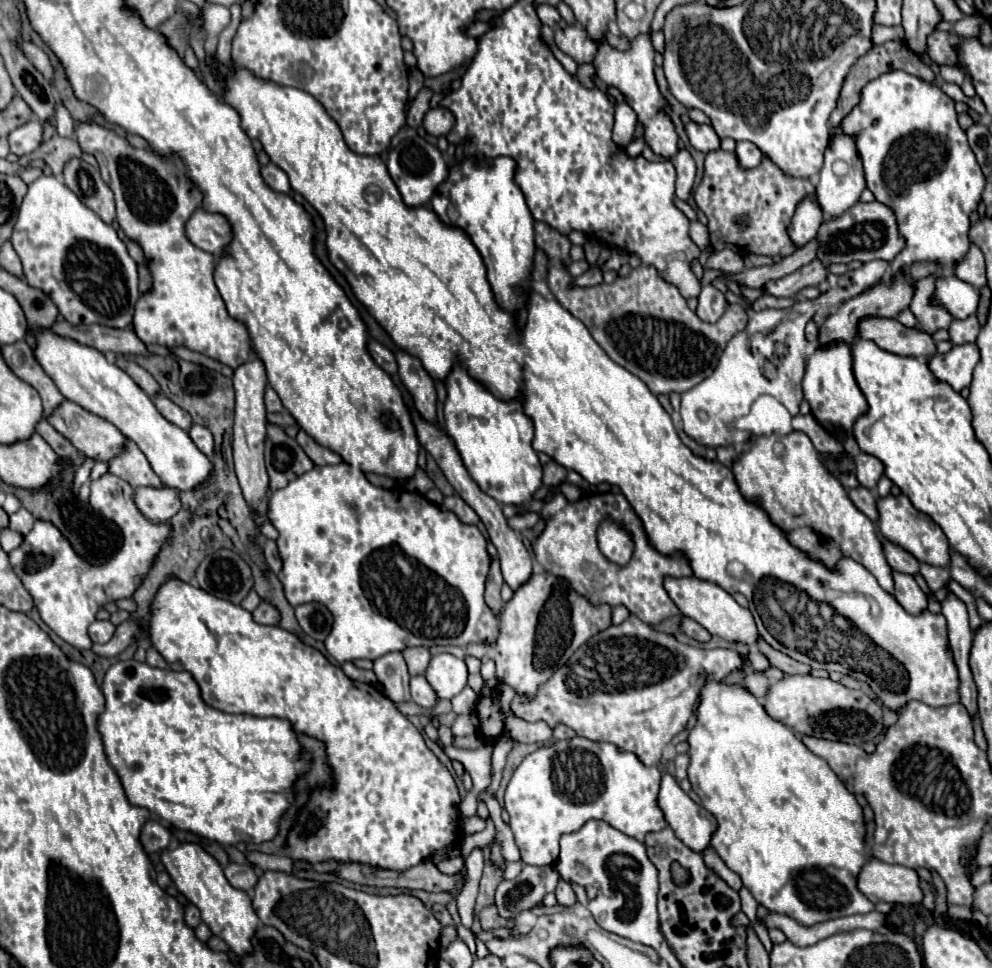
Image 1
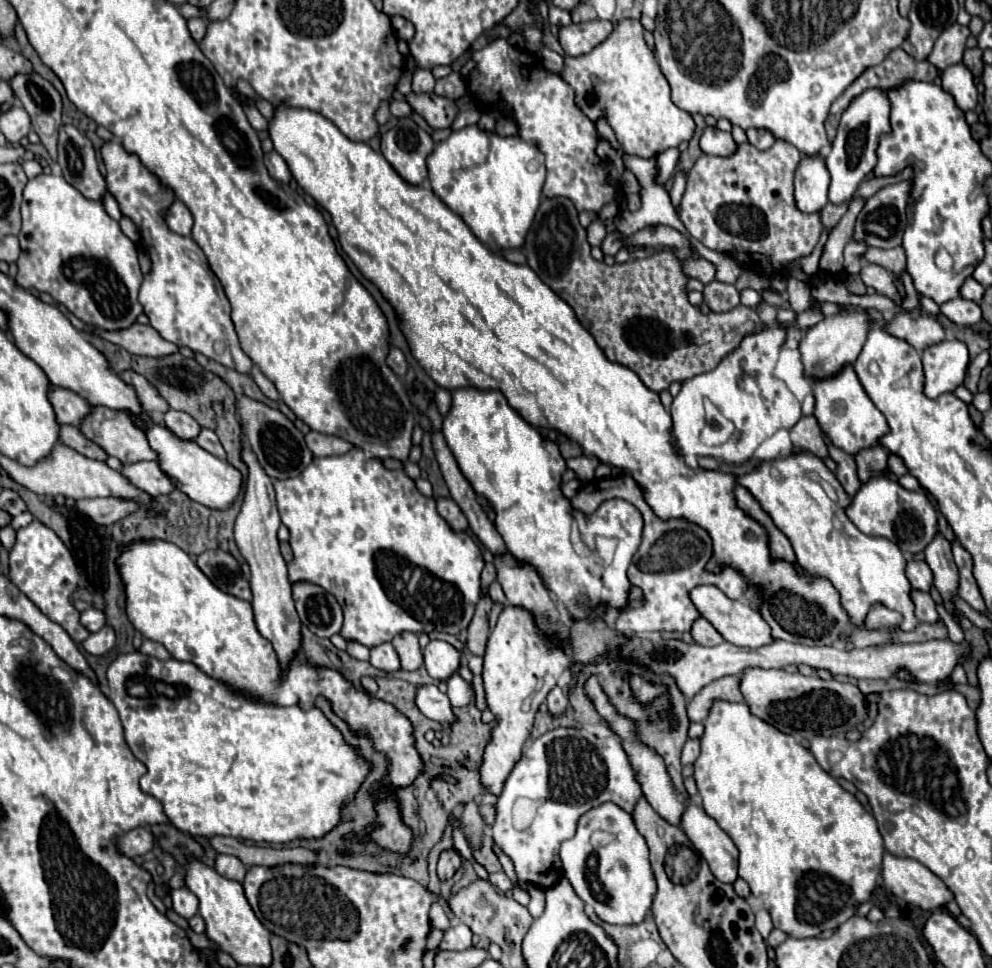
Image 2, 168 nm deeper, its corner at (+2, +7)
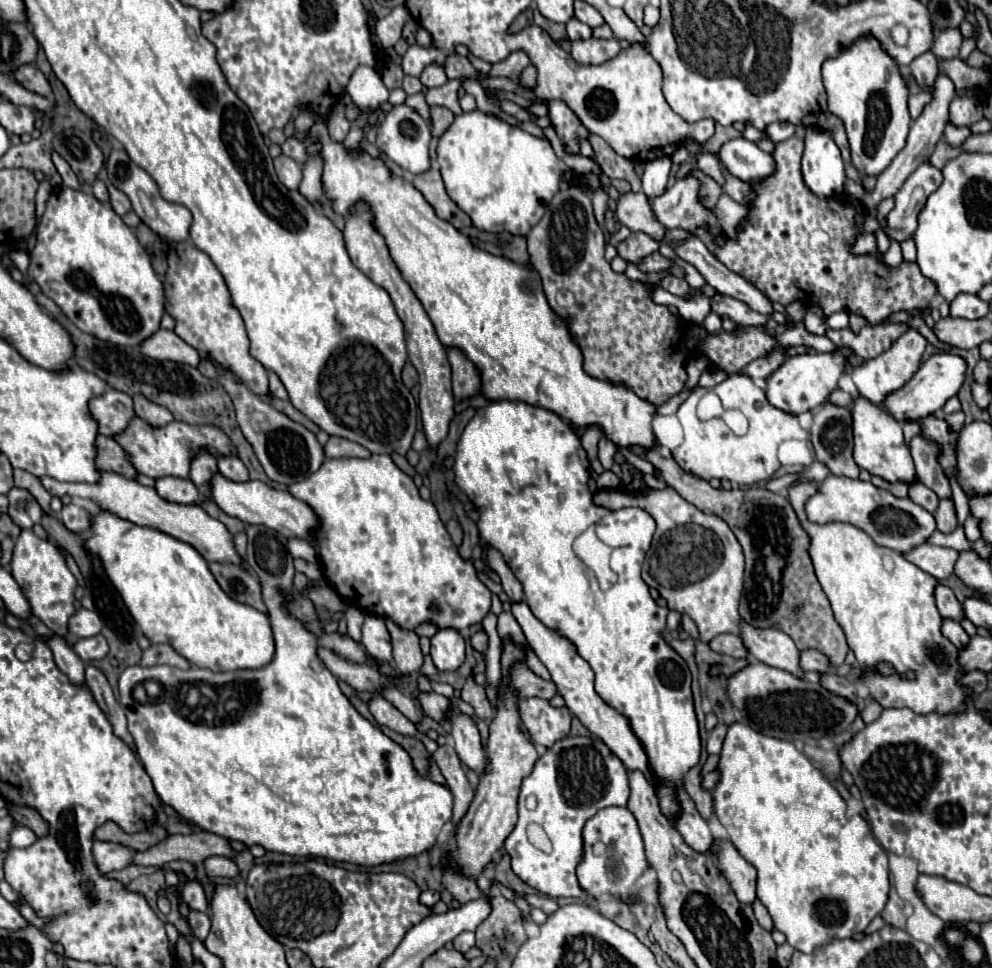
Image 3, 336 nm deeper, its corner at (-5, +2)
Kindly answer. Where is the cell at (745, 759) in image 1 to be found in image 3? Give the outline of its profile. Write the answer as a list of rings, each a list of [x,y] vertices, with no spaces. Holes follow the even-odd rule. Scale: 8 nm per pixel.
[[[737,722],[733,726],[729,726],[727,738],[723,742],[723,752],[721,752],[721,760],[719,760],[719,770],[721,770],[721,780],[715,786],[713,792],[713,808],[715,814],[719,818],[719,822],[725,826],[725,830],[729,832],[729,838],[733,842],[733,846],[739,850],[739,854],[755,866],[759,878],[757,878],[757,898],[761,900],[761,904],[769,910],[773,924],[779,932],[783,932],[787,936],[789,946],[793,946],[793,950],[799,952],[813,952],[819,946],[825,946],[833,940],[843,940],[843,938],[855,938],[857,934],[861,934],[869,922],[881,914],[881,910],[887,904],[889,898],[889,858],[883,852],[883,848],[875,842],[875,836],[871,834],[867,822],[861,816],[847,816],[847,804],[841,798],[841,794],[835,790],[835,786],[821,774],[821,770],[817,770],[813,766],[813,762],[809,758],[805,758],[803,752],[799,752],[791,742],[785,740],[777,740],[777,738],[769,738],[763,736],[755,730],[751,730],[749,726]]]

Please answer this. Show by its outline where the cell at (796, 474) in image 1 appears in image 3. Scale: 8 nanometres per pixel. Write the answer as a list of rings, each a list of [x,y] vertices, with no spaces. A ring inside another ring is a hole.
[[[803,482],[799,486],[791,486],[789,500],[797,516],[801,518],[801,524],[805,526],[807,534],[811,536],[809,554],[811,554],[819,584],[831,602],[835,620],[845,632],[847,644],[855,654],[857,666],[863,670],[869,670],[861,676],[859,682],[867,686],[869,696],[883,708],[909,708],[915,714],[931,714],[931,712],[959,714],[963,712],[967,708],[965,702],[973,698],[973,694],[971,690],[959,684],[959,680],[963,678],[963,668],[957,662],[957,648],[949,642],[949,638],[941,634],[943,618],[935,606],[935,596],[933,596],[937,580],[931,574],[917,568],[915,564],[911,564],[909,560],[905,560],[899,552],[881,550],[879,546],[873,546],[873,542],[869,542],[869,538],[865,538],[865,534],[861,534],[861,530],[857,530],[855,526],[845,526],[843,522],[831,522],[829,526],[809,526],[809,522],[805,522],[805,512],[801,510],[801,506],[805,504],[805,498],[813,494],[813,490],[817,490],[815,482]],[[931,646],[939,646],[939,650],[945,654],[945,662],[937,664],[929,656]],[[883,662],[891,664],[895,668],[895,674],[875,672],[875,668]],[[905,672],[915,672],[915,678],[913,680],[903,678]]]

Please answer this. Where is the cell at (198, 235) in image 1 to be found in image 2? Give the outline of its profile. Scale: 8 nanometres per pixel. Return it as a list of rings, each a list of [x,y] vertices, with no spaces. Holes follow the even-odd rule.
[[[174,201],[172,207],[166,213],[166,223],[168,227],[178,233],[178,235],[190,235],[192,233],[192,225],[194,225],[194,217],[192,213],[186,209],[186,205],[182,201]]]

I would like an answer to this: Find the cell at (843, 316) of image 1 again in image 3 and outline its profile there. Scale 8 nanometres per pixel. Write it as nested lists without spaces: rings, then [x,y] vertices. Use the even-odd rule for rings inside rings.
[[[841,348],[835,354],[801,354],[793,358],[785,358],[785,362],[767,378],[765,396],[771,406],[787,412],[787,414],[803,414],[813,410],[825,402],[825,398],[837,388],[837,380],[841,374],[847,372],[847,356],[851,350]]]

